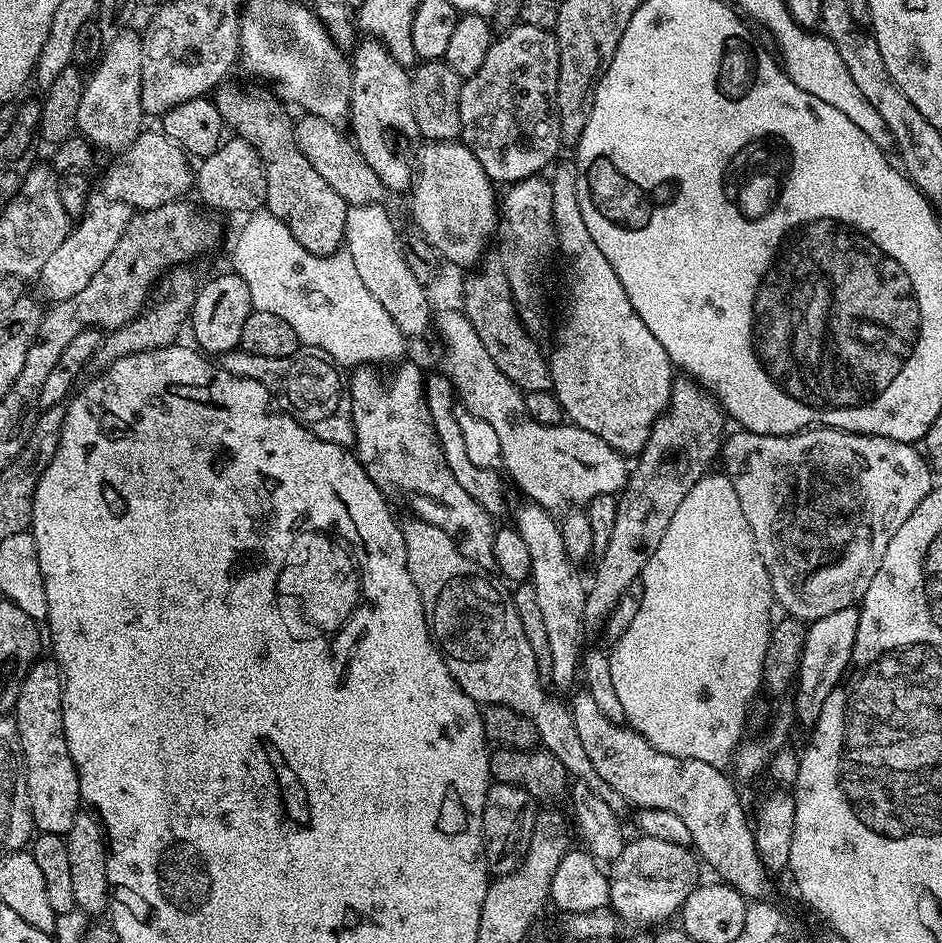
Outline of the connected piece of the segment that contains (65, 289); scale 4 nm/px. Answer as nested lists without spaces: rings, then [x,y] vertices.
[[[105,198],[100,202],[101,204],[93,203],[84,215],[75,221],[66,242],[62,242],[62,246],[58,246],[58,250],[54,250],[53,256],[46,261],[46,266],[42,266],[38,283],[44,291],[45,301],[48,299],[48,302],[55,302],[74,298],[78,290],[84,289],[90,283],[90,278],[98,274],[102,262],[110,258],[118,238],[122,238],[122,230],[126,230],[126,226],[132,221],[134,209],[131,206]]]

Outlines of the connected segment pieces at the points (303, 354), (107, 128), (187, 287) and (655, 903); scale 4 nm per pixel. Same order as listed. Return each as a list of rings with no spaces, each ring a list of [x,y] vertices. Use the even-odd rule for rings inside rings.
[[[237,350],[225,352],[219,357],[218,363],[221,368],[225,368],[238,378],[250,378],[266,386],[273,401],[318,438],[340,444],[346,449],[351,449],[355,445],[352,394],[346,390],[345,377],[344,380],[340,377],[341,369],[327,356],[315,350],[301,350],[286,358],[262,358],[258,354]]]
[[[130,30],[117,31],[117,36],[105,43],[99,60],[95,61],[96,70],[87,77],[82,106],[78,106],[76,115],[79,135],[111,154],[119,154],[134,143],[146,121],[142,106],[142,36],[139,31],[126,31]]]
[[[176,266],[171,269],[168,280],[168,296],[165,300],[160,300],[156,305],[145,307],[139,316],[126,326],[113,328],[100,341],[100,347],[96,349],[94,357],[95,367],[97,369],[107,369],[108,365],[115,362],[118,358],[124,358],[135,352],[144,352],[148,348],[165,348],[167,344],[177,343],[180,327],[185,327],[186,321],[191,317],[192,307],[196,301],[198,283],[196,276],[192,273],[193,269],[188,266]],[[172,275],[172,277],[170,277]]]
[[[640,834],[638,838],[629,839],[619,854],[618,858],[611,861],[608,873],[610,894],[608,895],[609,907],[614,913],[625,918],[632,924],[657,924],[663,923],[664,919],[679,913],[679,908],[684,904],[686,898],[697,887],[700,878],[698,878],[698,866],[700,867],[699,857],[689,848],[678,846],[677,843],[665,842],[660,838],[650,838]]]

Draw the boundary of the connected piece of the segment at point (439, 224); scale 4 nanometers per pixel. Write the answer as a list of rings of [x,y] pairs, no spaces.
[[[463,142],[425,143],[414,160],[414,183],[410,189],[415,227],[447,263],[479,265],[485,251],[484,236],[495,237],[502,219],[496,191],[497,185],[482,170],[482,162]]]

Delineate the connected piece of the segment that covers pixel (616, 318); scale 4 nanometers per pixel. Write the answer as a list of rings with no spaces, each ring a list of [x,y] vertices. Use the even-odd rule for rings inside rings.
[[[575,167],[558,169],[550,176],[550,183],[558,252],[568,259],[568,309],[556,332],[556,345],[552,352],[550,348],[551,391],[556,393],[558,402],[564,407],[565,417],[577,428],[598,434],[602,442],[622,453],[639,454],[648,440],[653,422],[668,407],[674,383],[674,365],[662,342],[650,334],[650,326],[638,318],[638,310],[634,310],[618,274],[614,274],[614,266],[606,262],[606,254],[602,254],[594,238],[590,238],[590,230],[586,230],[578,202]]]

